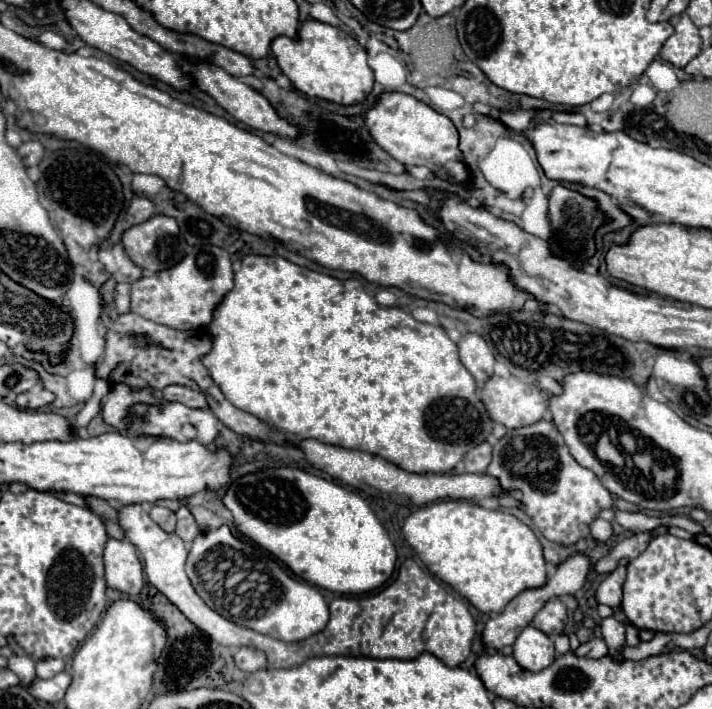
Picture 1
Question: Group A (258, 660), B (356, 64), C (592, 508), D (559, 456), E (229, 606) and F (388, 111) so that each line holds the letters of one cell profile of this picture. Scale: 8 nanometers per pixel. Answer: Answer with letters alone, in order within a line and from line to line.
A
B
C D
E
F

